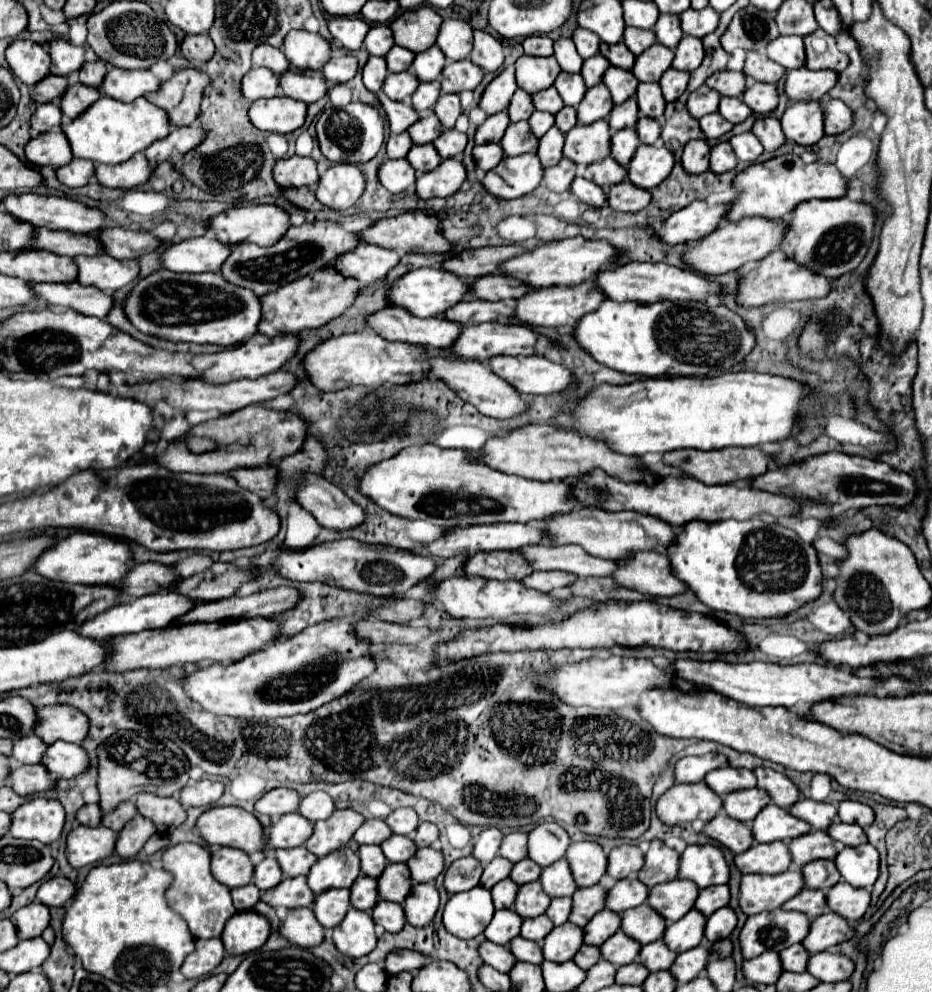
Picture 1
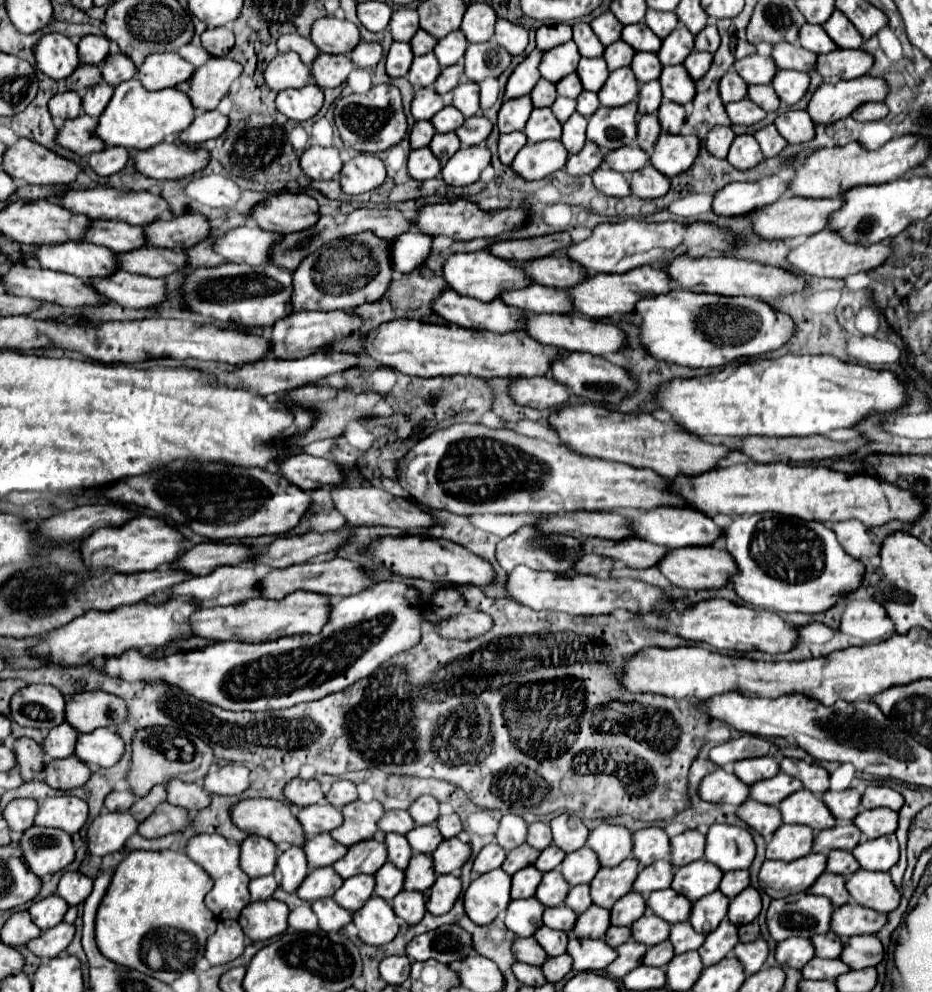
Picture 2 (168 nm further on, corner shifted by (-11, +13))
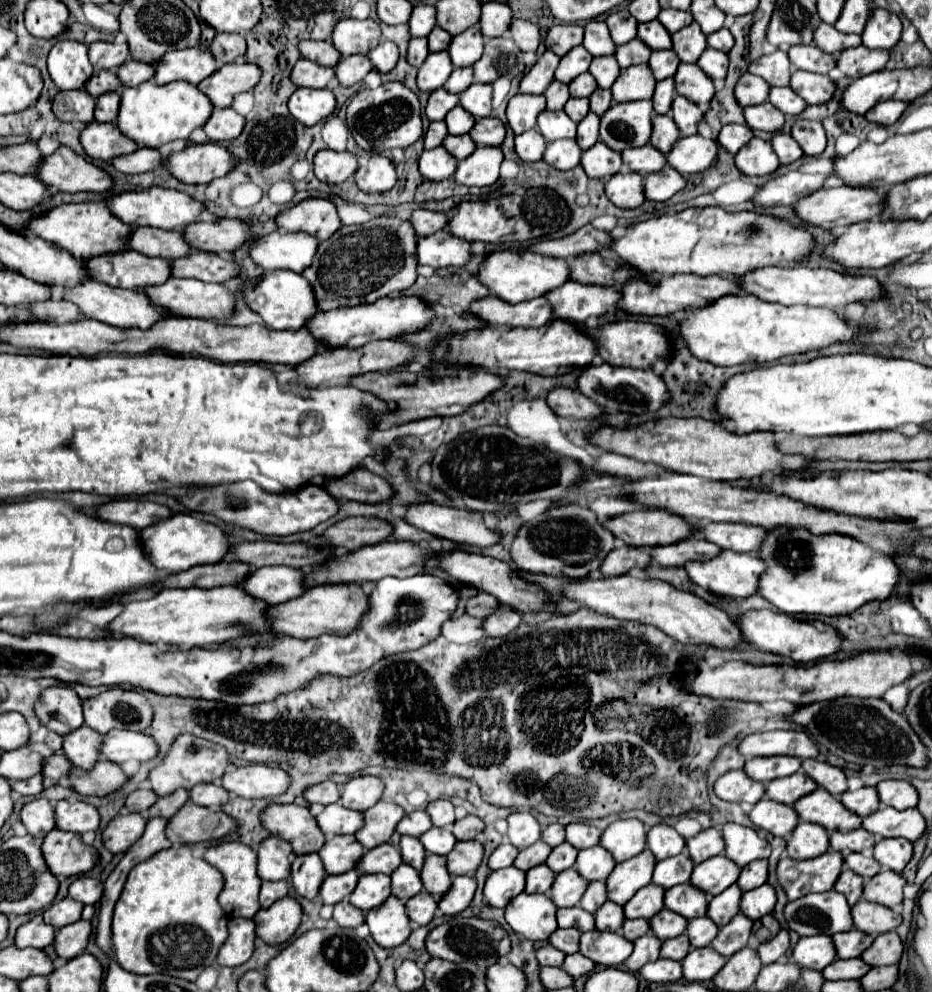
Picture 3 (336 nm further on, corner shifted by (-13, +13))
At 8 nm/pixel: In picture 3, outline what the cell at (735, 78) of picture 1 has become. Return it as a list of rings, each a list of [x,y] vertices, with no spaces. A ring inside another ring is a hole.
[[[785,51],[759,57],[749,65],[749,73],[763,77],[771,87],[787,87],[791,79],[791,61]]]

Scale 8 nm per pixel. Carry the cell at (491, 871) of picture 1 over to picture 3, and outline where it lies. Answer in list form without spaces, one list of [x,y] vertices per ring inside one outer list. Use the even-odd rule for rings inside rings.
[[[537,841],[535,845],[519,851],[519,855],[517,855],[517,859],[515,859],[513,865],[515,865],[517,869],[521,869],[521,871],[529,871],[531,867],[543,865],[543,863],[547,861],[547,857],[549,857],[551,851],[553,851],[553,849],[551,849],[545,841]]]

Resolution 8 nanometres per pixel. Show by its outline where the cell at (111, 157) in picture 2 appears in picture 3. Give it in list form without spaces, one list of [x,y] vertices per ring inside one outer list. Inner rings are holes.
[[[143,147],[131,155],[123,155],[123,157],[113,159],[113,167],[121,173],[147,173],[147,171],[161,167],[163,161],[165,159],[157,149]]]

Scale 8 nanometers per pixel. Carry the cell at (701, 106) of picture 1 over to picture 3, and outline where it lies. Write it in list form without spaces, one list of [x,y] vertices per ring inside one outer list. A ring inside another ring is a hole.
[[[745,73],[741,79],[739,79],[739,85],[735,87],[735,97],[739,101],[739,105],[747,107],[747,105],[759,105],[763,101],[767,101],[769,97],[769,85],[765,79],[757,77],[757,75],[751,75],[751,73]]]

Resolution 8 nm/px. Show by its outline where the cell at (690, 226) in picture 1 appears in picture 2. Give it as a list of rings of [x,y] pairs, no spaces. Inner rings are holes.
[[[777,175],[767,177],[759,183],[729,183],[713,195],[711,209],[719,217],[747,215],[755,209],[761,209],[781,195],[785,195],[787,183]]]

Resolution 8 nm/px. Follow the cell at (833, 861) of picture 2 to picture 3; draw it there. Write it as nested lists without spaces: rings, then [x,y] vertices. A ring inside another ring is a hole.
[[[851,853],[851,855],[847,855],[845,867],[855,869],[855,873],[859,873],[865,881],[869,881],[871,877],[875,877],[881,871],[881,865],[877,863],[877,859],[871,853]]]

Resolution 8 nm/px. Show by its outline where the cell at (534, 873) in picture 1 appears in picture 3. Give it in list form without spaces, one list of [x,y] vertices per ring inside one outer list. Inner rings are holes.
[[[561,843],[561,845],[557,845],[557,847],[551,851],[551,855],[549,855],[549,859],[547,859],[547,865],[549,865],[555,873],[561,873],[561,871],[573,867],[573,863],[575,863],[575,859],[577,859],[577,853],[579,853],[579,851],[577,851],[571,843]]]

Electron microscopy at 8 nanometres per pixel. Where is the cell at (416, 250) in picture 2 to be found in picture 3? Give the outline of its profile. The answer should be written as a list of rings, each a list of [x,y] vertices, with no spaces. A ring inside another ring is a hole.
[[[439,231],[427,237],[419,237],[417,257],[421,265],[429,265],[433,269],[443,267],[463,267],[471,261],[473,249],[471,243],[451,235],[451,231]]]

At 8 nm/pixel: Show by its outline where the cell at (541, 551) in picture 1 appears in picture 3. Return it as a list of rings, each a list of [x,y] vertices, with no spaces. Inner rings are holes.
[[[687,537],[687,541],[679,541],[675,545],[653,547],[651,557],[659,565],[683,567],[689,561],[709,561],[715,555],[719,555],[719,551],[721,551],[721,547],[717,547],[717,545],[713,545],[713,543],[705,541],[705,539]]]

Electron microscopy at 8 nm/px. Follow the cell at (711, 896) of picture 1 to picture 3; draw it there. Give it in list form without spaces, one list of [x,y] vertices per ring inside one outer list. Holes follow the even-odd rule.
[[[759,859],[759,861],[751,861],[749,865],[743,867],[739,879],[737,879],[737,885],[743,889],[743,891],[751,891],[755,887],[761,887],[763,883],[767,883],[767,877],[769,877],[769,871],[767,871],[769,863],[767,859]]]

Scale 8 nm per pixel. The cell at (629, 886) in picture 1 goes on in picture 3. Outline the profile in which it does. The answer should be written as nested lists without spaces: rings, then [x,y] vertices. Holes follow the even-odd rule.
[[[683,851],[679,855],[675,855],[675,857],[669,857],[669,859],[663,859],[663,861],[657,863],[655,873],[653,873],[653,883],[661,885],[665,889],[675,887],[675,885],[685,883],[685,881],[691,879],[693,867],[695,867],[695,863]]]

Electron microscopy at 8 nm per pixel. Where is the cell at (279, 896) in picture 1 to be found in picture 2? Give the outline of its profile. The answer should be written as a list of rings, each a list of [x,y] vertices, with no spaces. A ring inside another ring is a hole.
[[[321,867],[321,869],[313,869],[303,879],[303,883],[295,893],[303,901],[317,901],[323,897],[333,897],[333,893],[341,887],[341,883],[343,879],[337,877],[337,873],[333,873],[331,867]]]

